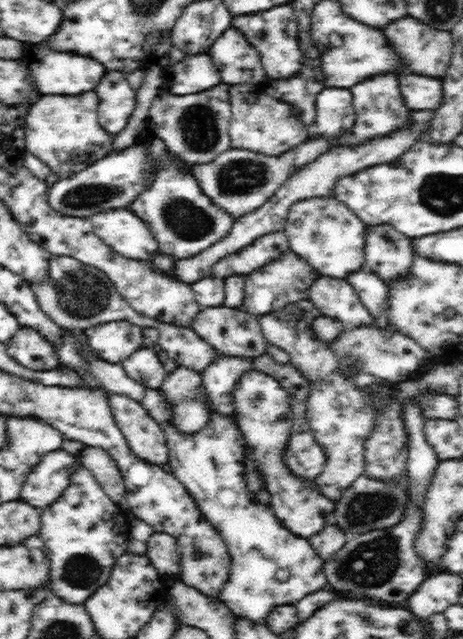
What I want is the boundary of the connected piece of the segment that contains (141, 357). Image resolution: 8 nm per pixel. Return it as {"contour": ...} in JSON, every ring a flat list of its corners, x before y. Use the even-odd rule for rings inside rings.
{"contour":[[142,347,122,362,125,373,147,388,159,389,168,375,164,364,151,347]]}

